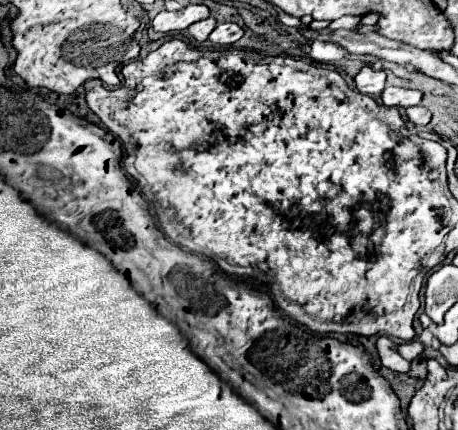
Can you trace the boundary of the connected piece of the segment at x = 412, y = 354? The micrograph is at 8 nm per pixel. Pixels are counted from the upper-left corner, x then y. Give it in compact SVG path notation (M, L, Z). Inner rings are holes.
M412 340L412 342L404 342L398 346L398 352L406 358L406 360L414 360L416 356L420 356L424 350L422 342L420 340Z

